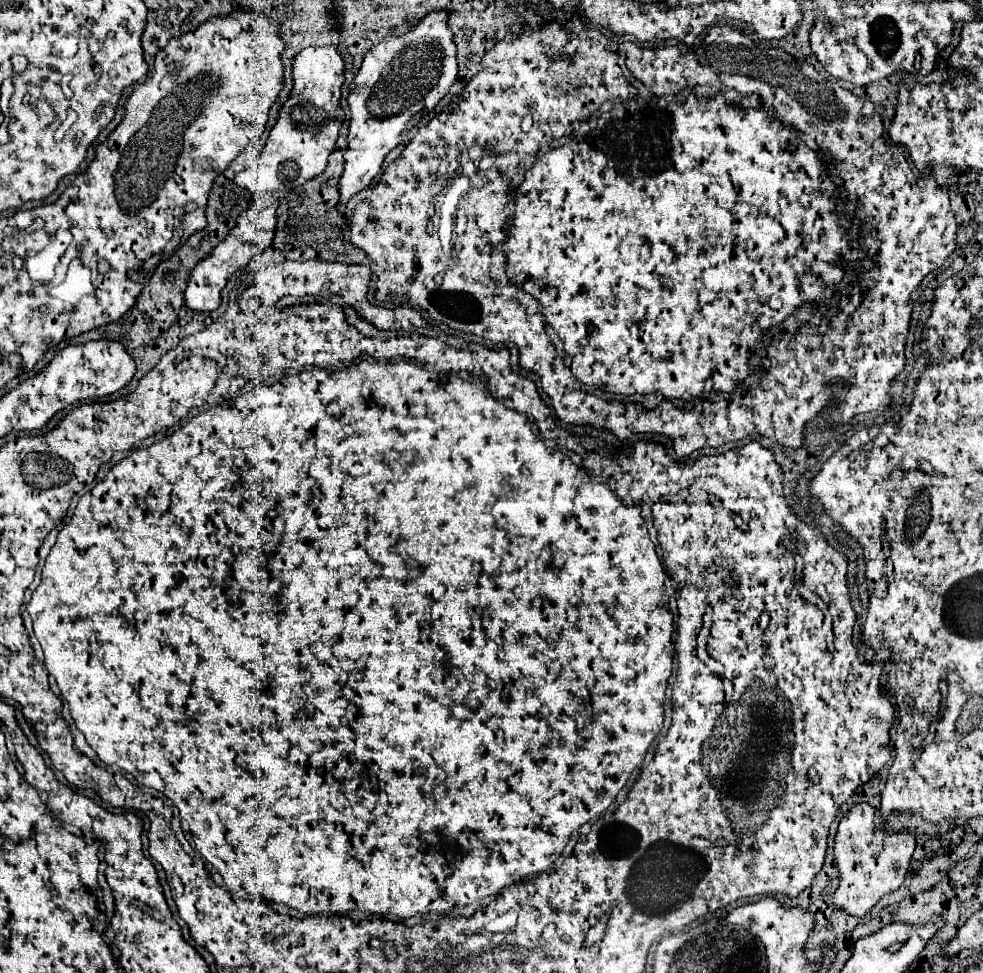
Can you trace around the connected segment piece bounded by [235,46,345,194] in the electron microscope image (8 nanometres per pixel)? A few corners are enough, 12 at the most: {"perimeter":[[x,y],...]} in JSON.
{"perimeter":[[335,46],[293,58],[267,144],[235,176],[257,194],[325,170],[345,114]]}

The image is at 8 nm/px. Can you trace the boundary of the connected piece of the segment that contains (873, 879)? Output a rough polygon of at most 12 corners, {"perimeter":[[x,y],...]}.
{"perimeter":[[869,804],[839,822],[837,908],[865,916],[901,886],[913,832],[875,822]]}

